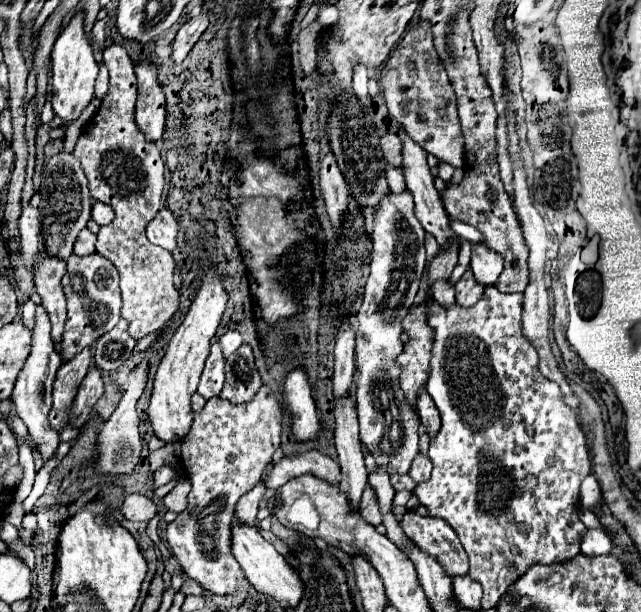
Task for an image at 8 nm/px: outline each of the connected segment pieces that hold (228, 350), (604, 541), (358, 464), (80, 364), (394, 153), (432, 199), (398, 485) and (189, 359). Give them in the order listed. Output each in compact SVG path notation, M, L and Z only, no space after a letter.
M228 330L220 336L220 344L222 344L222 352L224 356L230 356L232 352L236 352L236 348L240 348L242 344L242 334L238 330Z
M586 530L582 538L582 554L586 556L606 556L612 554L612 538L604 530Z
M348 396L348 400L340 400L336 404L336 454L342 468L342 480L338 490L348 498L350 508L356 512L360 506L360 496L368 484L368 470L364 466L362 444L358 438L358 418L356 404Z
M84 348L84 352L80 352L78 356L74 356L72 360L64 362L58 368L58 374L54 380L54 392L52 392L54 404L48 414L50 428L54 428L56 432L60 432L62 428L68 426L68 412L70 412L72 400L78 392L78 386L90 368L90 358L92 358L90 348Z
M384 134L380 138L380 144L386 160L392 160L392 164L400 166L400 140L396 140L396 134Z
M404 128L398 130L398 138L402 140L402 172L404 172L404 178L406 178L406 188L414 196L414 214L420 220L420 224L424 226L424 230L430 232L438 240L438 244L444 248L448 244L448 240L456 238L456 236L452 234L452 230L448 226L450 218L448 218L448 214L446 214L446 210L440 202L440 196L434 188L434 178L430 174L430 166L426 164L426 150L418 142L414 142Z
M392 474L390 476L390 482L394 486L394 490L414 490L416 488L416 482L412 482L412 478L406 474L406 476L400 476L400 474Z
M216 266L210 268L202 284L196 290L196 296L182 320L182 324L172 334L172 340L166 346L164 358L156 370L154 376L154 388L152 388L152 400L148 406L148 416L154 428L154 434L164 442L176 442L184 434L188 434L188 428L192 424L192 410L190 410L190 394L196 390L204 362L210 352L210 340L216 334L216 328L220 324L220 318L224 314L228 300L228 292L224 288L224 278L218 274Z

